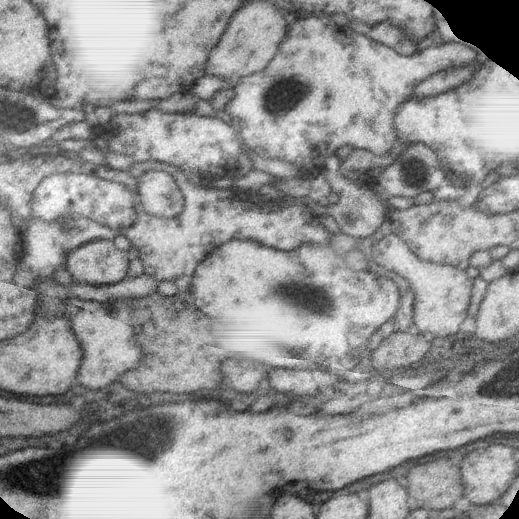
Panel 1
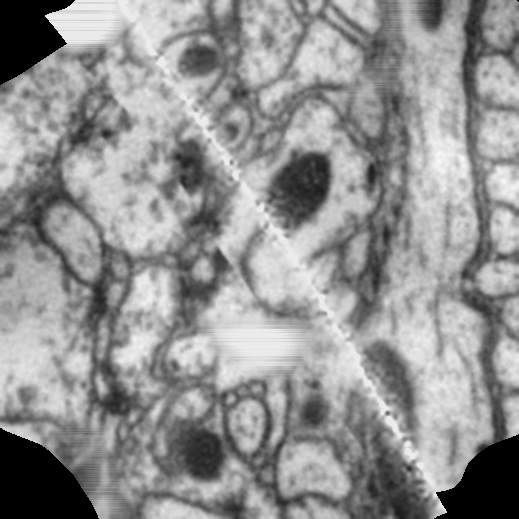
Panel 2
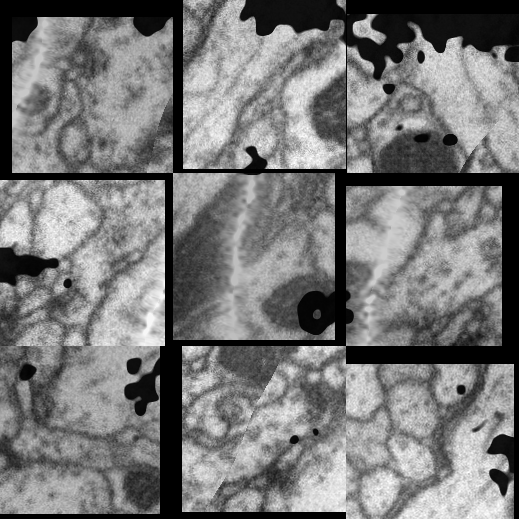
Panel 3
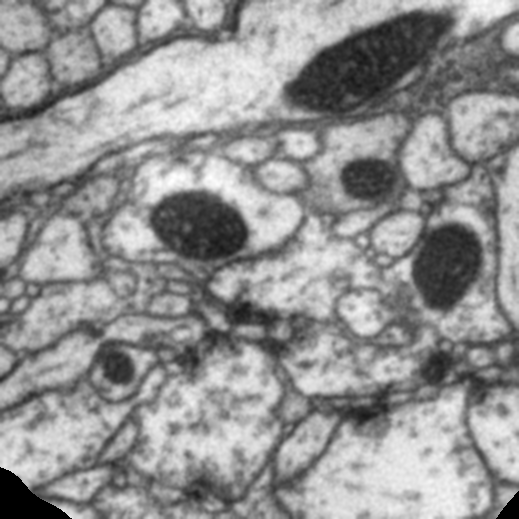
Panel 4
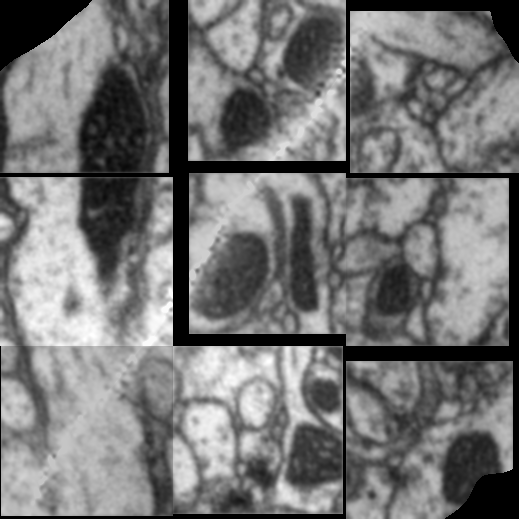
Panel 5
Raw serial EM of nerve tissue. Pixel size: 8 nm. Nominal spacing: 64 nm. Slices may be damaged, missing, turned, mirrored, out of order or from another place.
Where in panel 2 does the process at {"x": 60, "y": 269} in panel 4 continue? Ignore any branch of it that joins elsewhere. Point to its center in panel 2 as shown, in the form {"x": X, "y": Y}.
{"x": 325, "y": 56}

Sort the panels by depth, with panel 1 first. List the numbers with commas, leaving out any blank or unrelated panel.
1, 2, 4, 3, 5

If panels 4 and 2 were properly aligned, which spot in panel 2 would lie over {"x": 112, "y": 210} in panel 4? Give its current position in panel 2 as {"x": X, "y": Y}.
{"x": 344, "y": 117}

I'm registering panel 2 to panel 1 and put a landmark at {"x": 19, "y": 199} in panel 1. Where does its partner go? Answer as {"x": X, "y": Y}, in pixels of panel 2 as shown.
{"x": 164, "y": 492}

